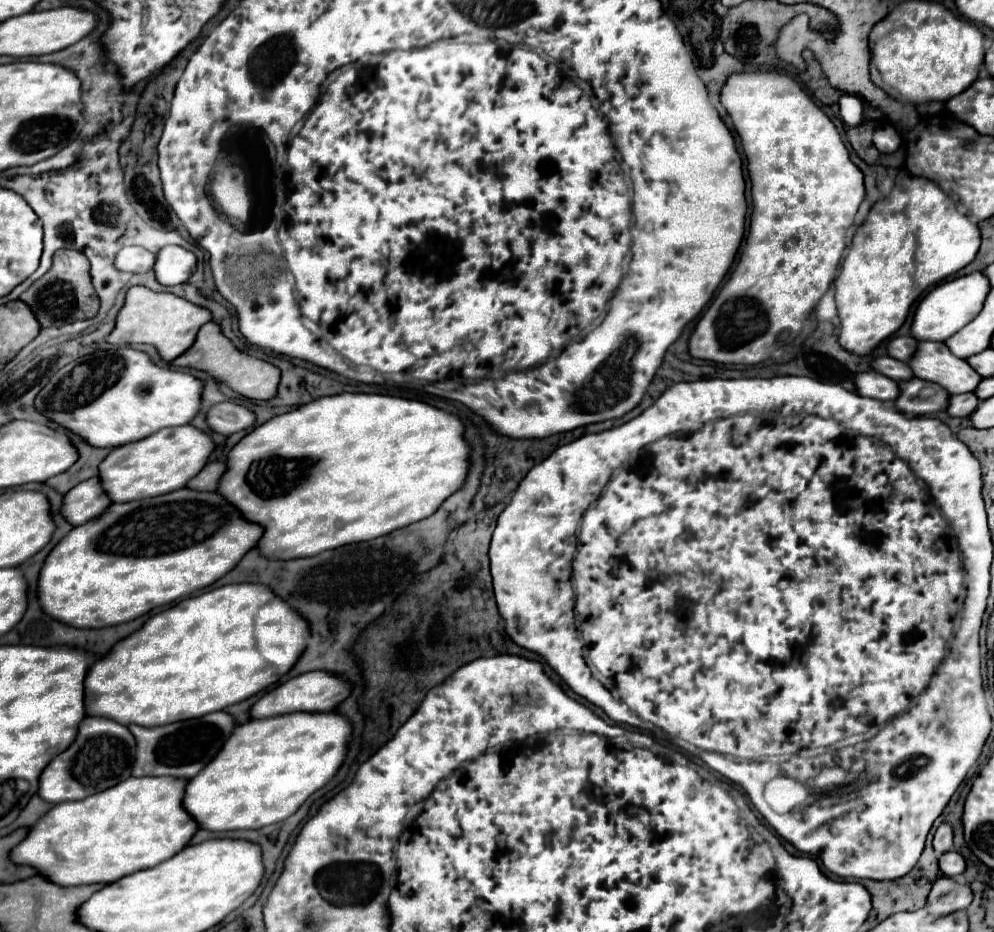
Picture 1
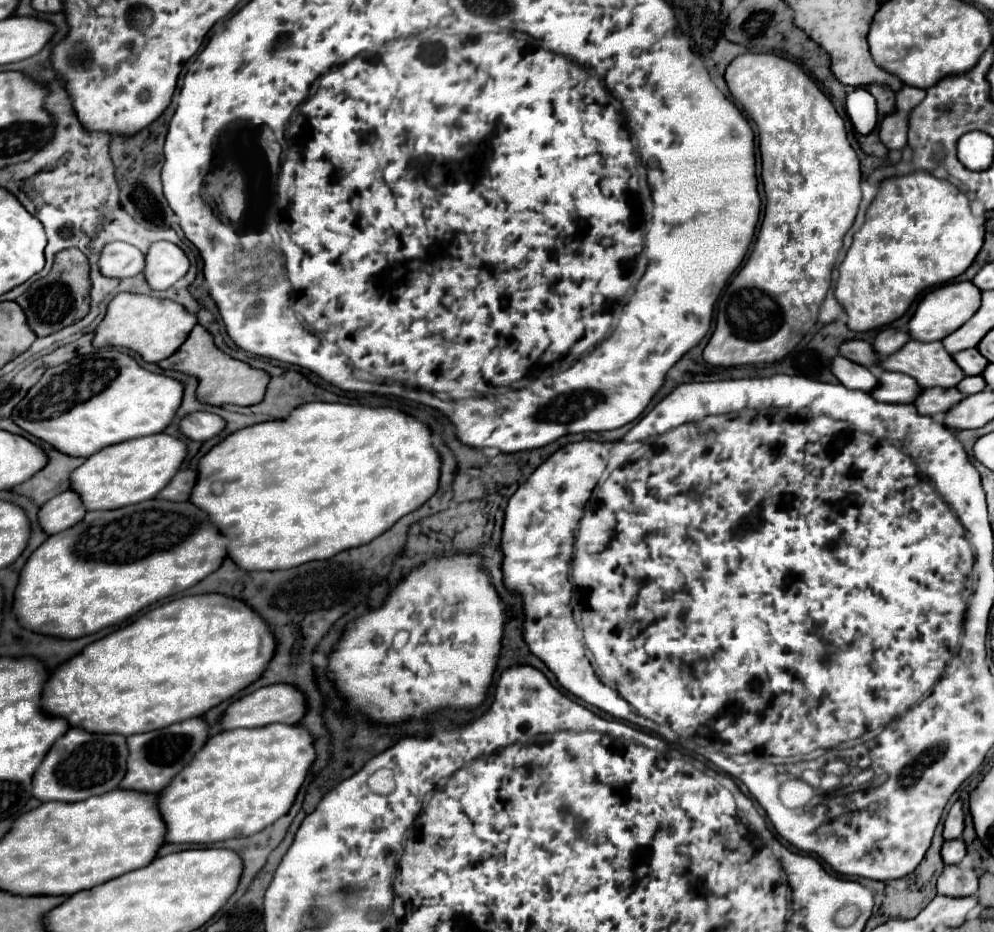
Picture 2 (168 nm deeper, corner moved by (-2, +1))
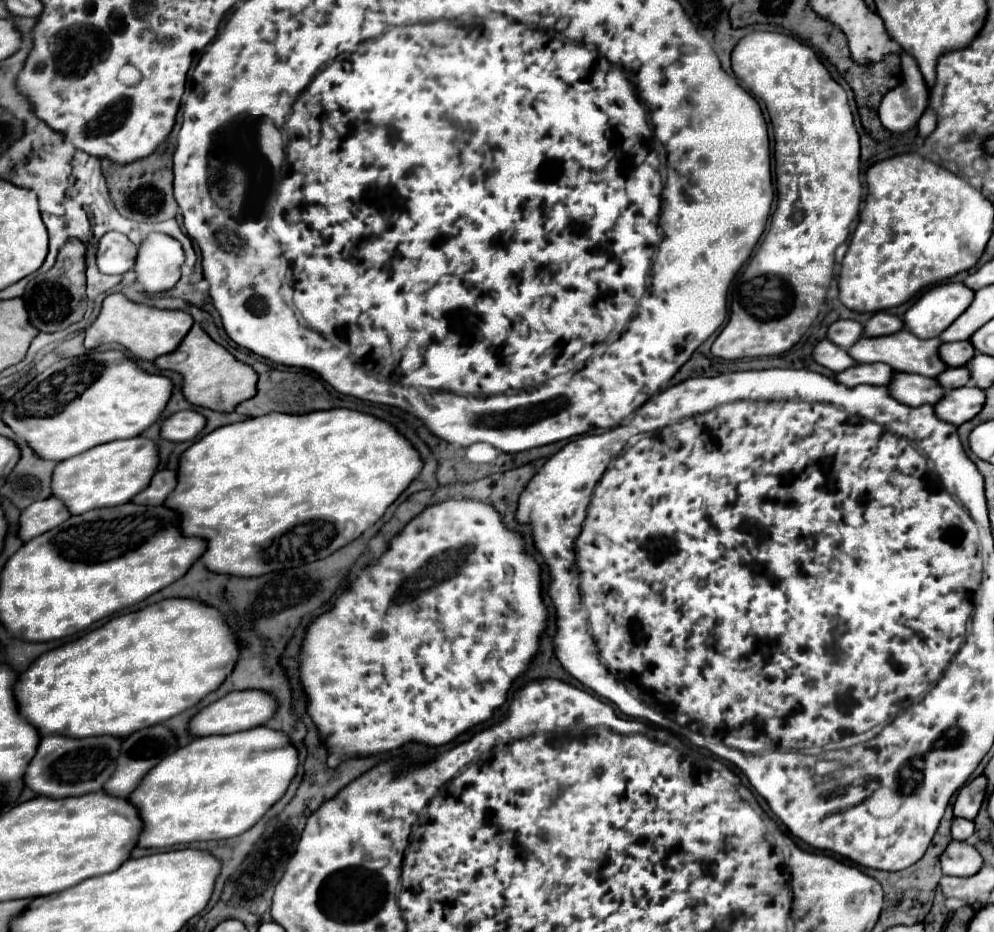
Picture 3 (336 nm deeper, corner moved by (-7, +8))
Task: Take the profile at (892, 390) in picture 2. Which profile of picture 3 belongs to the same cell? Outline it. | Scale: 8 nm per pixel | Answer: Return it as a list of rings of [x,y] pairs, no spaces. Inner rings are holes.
[[[859,364],[855,368],[849,368],[837,374],[835,380],[845,386],[859,386],[859,384],[889,386],[893,376],[895,376],[895,370],[887,364]]]

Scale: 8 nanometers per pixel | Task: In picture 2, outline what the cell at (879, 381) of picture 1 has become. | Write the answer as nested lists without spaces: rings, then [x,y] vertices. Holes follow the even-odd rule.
[[[836,355],[830,363],[830,371],[834,373],[834,377],[848,389],[860,389],[860,391],[870,391],[876,387],[878,379],[872,371],[868,371],[866,367],[858,365],[858,363],[850,363],[850,359]]]

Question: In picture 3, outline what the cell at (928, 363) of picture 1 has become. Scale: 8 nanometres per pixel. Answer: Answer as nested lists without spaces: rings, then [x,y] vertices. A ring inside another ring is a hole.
[[[901,330],[893,336],[881,336],[881,338],[861,338],[849,354],[859,362],[859,364],[873,364],[873,362],[885,362],[893,366],[899,372],[911,372],[911,374],[921,374],[921,376],[933,376],[937,378],[941,372],[947,370],[947,364],[939,356],[939,346],[941,338],[931,338],[931,340],[921,340],[915,334]]]

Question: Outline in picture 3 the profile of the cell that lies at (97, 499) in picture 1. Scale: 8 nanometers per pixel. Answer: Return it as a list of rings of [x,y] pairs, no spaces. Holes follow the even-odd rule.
[[[51,496],[47,500],[41,500],[41,502],[35,502],[29,508],[25,508],[23,514],[21,514],[19,538],[27,542],[27,540],[59,526],[69,516],[71,516],[71,512],[67,510],[67,506],[55,496]]]

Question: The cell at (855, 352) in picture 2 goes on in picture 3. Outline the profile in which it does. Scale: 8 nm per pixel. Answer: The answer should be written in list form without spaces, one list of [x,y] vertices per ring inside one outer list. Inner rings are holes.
[[[837,320],[829,326],[829,340],[849,350],[863,336],[863,326],[853,320]]]

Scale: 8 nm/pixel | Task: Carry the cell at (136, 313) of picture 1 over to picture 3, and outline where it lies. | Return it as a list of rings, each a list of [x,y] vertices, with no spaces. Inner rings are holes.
[[[109,294],[103,300],[101,314],[87,328],[85,348],[97,348],[103,344],[121,344],[141,360],[155,360],[163,354],[173,352],[185,334],[191,330],[193,318],[183,310],[163,310],[147,304],[137,304],[125,294]]]

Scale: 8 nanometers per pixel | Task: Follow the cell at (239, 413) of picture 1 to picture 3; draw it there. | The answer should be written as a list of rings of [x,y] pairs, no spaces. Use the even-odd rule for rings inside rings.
[[[181,410],[169,416],[161,426],[161,436],[173,442],[193,440],[207,424],[207,418],[197,410]]]

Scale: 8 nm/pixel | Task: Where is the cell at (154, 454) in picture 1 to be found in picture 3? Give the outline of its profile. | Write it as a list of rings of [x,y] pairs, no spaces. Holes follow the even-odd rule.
[[[137,436],[127,440],[113,440],[99,444],[83,454],[67,458],[57,464],[53,474],[53,496],[63,500],[71,514],[83,514],[93,508],[107,508],[131,502],[143,492],[159,466],[159,446],[155,440]]]

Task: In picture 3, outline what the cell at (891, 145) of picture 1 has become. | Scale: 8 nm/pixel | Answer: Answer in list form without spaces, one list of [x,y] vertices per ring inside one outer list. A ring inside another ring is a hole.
[[[901,54],[903,84],[887,92],[879,106],[881,124],[891,132],[907,132],[917,126],[929,104],[929,88],[909,54]]]

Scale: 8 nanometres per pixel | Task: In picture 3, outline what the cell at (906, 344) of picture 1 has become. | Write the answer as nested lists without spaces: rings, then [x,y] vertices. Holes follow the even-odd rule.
[[[877,312],[865,326],[865,336],[867,338],[879,338],[879,336],[889,336],[903,330],[903,320],[899,316],[887,314],[887,312]]]

